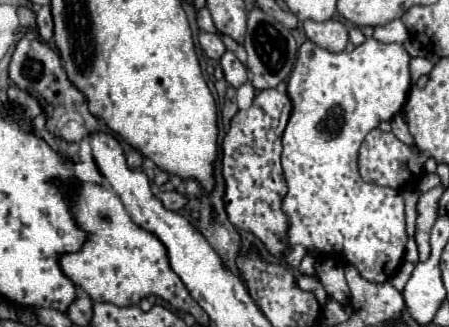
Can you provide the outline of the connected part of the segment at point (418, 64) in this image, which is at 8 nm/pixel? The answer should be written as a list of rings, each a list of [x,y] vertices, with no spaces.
[[[413,57],[411,59],[411,77],[413,81],[417,81],[421,75],[427,75],[433,69],[433,63],[429,59],[423,57]]]

